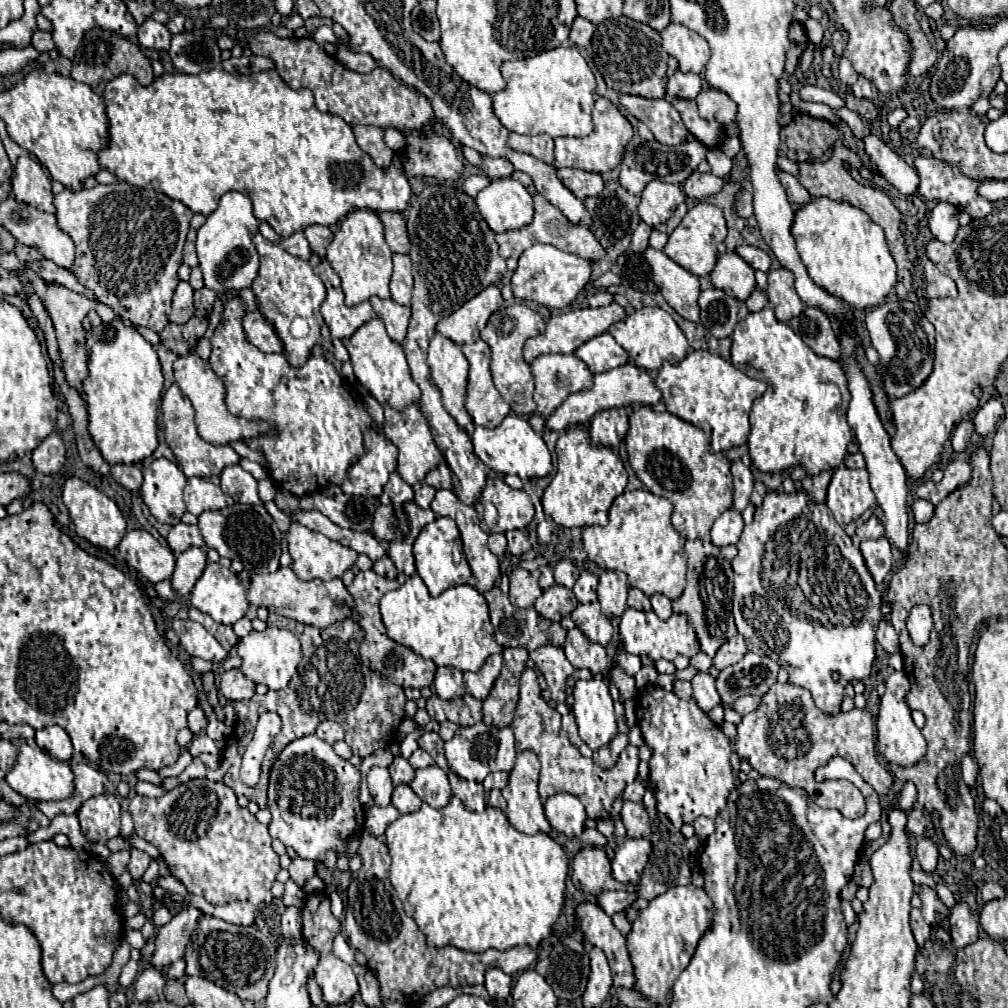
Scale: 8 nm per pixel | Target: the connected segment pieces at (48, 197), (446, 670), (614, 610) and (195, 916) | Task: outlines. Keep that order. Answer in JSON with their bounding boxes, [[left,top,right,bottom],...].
[[12,156,56,214],[434,666,466,700],[598,570,628,618],[150,908,202,970]]

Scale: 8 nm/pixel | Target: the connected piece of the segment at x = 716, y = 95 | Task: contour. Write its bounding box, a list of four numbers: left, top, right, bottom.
[696,88,736,126]

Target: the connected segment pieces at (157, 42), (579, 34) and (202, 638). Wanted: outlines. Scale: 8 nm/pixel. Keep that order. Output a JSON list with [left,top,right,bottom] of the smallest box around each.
[[138,18,172,50],[570,18,596,46],[172,618,228,662]]

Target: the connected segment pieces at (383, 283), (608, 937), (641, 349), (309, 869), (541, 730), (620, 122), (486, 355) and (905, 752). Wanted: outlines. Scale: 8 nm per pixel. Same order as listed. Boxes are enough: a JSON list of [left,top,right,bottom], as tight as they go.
[[326,210,392,306],[576,902,634,988],[608,308,688,370],[288,858,316,888],[510,668,638,820],[554,98,632,172],[462,340,510,428],[878,672,926,766]]

